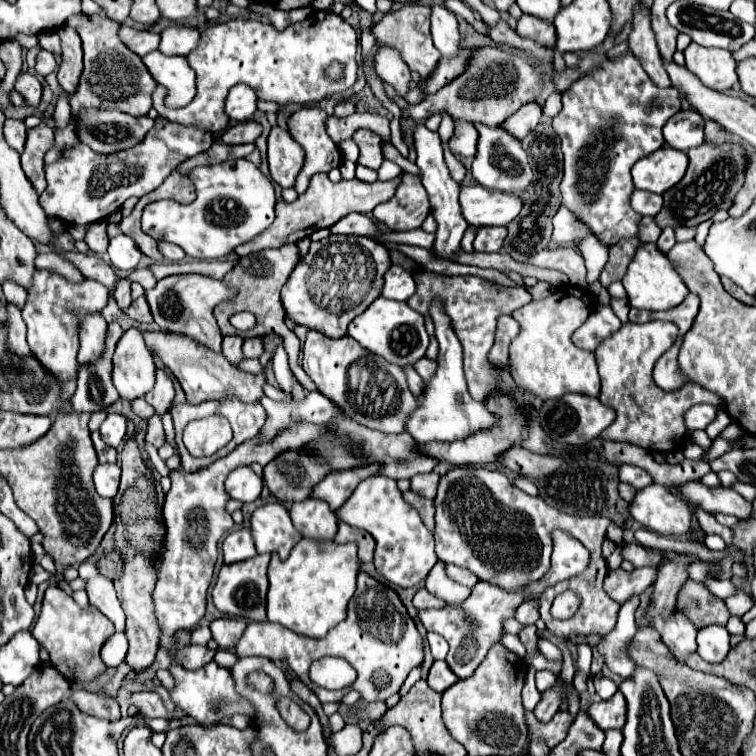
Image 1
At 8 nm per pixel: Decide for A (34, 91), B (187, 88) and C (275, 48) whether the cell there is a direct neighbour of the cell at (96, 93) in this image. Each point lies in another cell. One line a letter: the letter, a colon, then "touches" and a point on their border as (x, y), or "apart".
A: apart
B: touches (149, 71)
C: touches (152, 95)

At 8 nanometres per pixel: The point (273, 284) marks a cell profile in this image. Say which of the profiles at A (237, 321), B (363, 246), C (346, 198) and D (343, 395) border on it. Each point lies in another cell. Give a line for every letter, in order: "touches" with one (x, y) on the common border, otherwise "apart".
A: touches (238, 328)
B: touches (283, 286)
C: touches (268, 248)
D: touches (309, 377)

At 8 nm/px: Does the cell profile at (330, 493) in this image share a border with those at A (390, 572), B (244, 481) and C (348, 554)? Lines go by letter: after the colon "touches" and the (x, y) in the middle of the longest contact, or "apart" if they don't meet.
A: touches (353, 490)
B: apart
C: apart

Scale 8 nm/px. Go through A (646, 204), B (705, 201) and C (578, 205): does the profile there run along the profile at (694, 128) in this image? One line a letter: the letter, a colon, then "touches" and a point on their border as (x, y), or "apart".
A: apart
B: touches (695, 146)
C: touches (665, 123)

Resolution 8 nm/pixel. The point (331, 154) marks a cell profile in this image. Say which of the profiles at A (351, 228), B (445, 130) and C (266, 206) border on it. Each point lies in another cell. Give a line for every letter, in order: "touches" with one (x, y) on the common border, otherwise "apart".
A: apart
B: apart
C: apart

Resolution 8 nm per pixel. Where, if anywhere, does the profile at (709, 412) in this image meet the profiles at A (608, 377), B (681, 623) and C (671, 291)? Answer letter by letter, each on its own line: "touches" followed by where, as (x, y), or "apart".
A: touches (692, 406)
B: apart
C: apart

